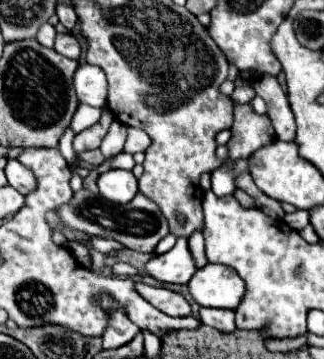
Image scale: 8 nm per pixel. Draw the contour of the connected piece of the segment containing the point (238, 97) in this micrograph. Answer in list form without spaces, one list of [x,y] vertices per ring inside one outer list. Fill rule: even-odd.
[[[237,87],[237,89],[233,91],[233,95],[231,95],[233,103],[247,103],[247,101],[251,101],[253,97],[255,97],[253,87]]]

